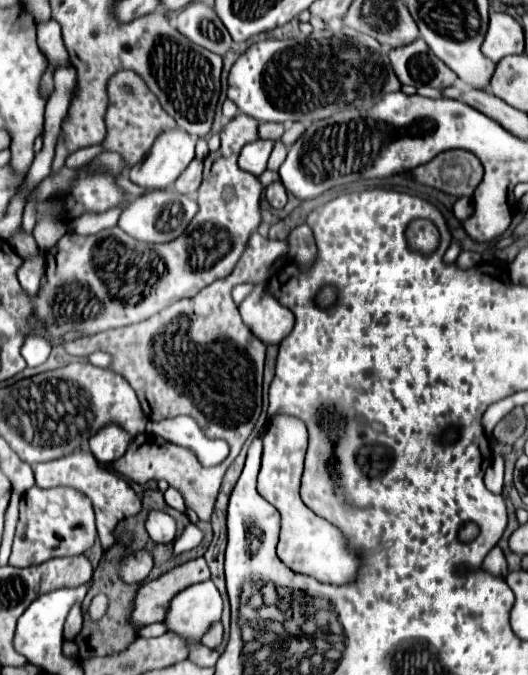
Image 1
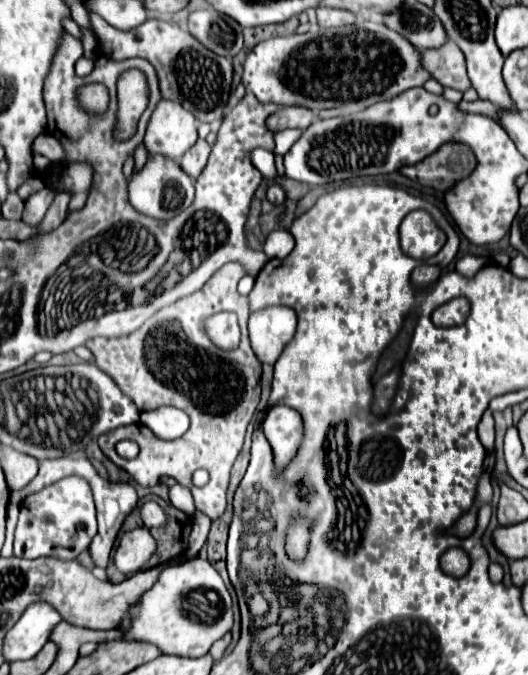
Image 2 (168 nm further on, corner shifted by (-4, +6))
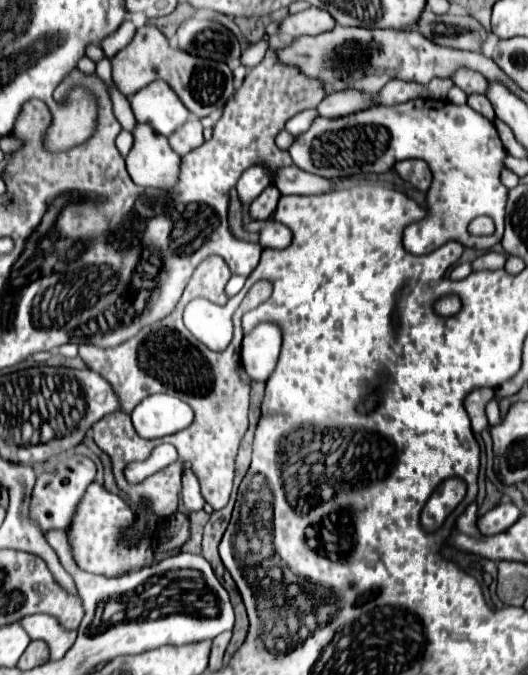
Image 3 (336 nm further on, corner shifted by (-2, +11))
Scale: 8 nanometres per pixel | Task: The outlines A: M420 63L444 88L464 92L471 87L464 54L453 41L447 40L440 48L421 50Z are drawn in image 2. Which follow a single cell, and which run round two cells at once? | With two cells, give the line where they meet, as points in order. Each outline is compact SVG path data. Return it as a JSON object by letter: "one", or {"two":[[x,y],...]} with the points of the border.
{"A":"one"}

